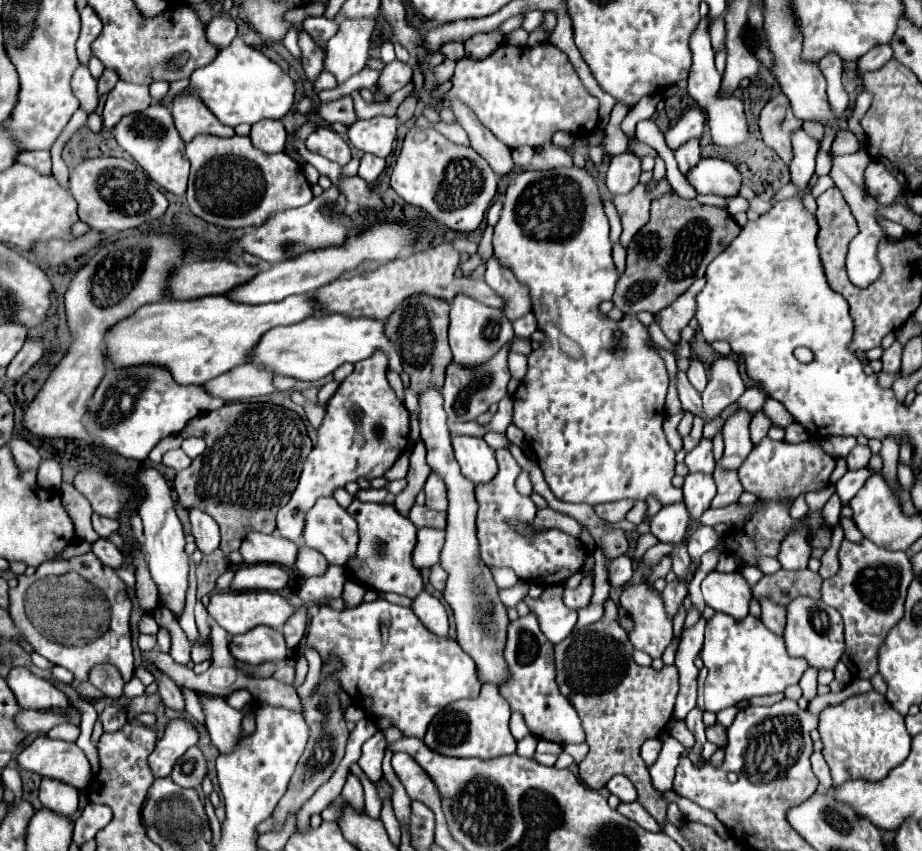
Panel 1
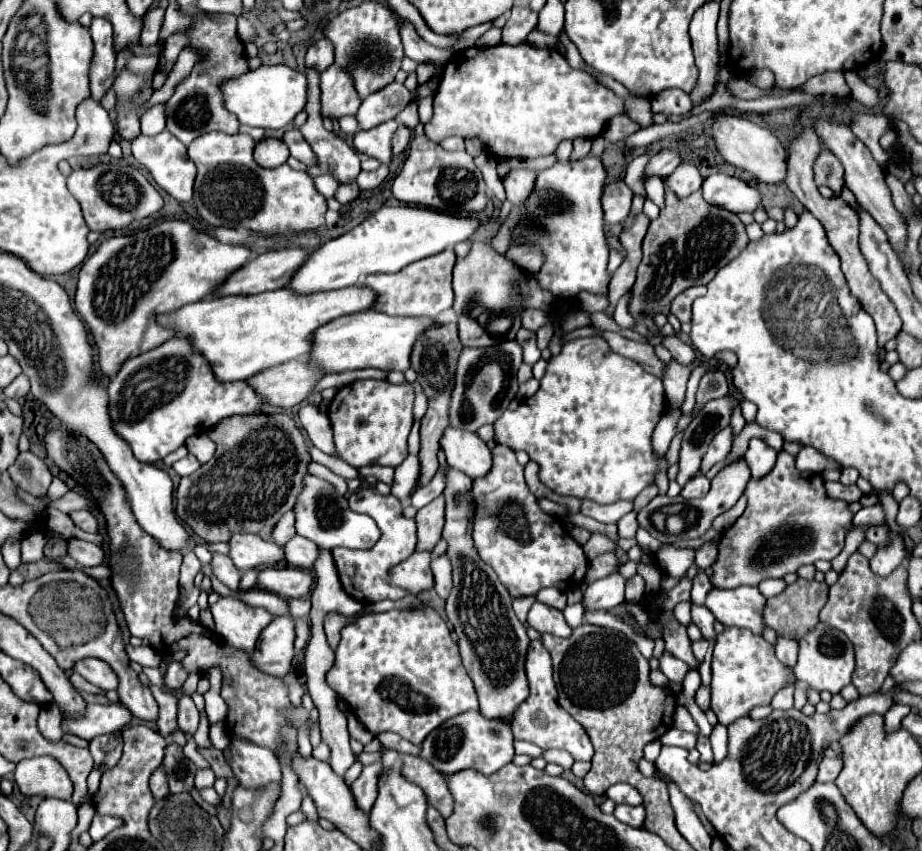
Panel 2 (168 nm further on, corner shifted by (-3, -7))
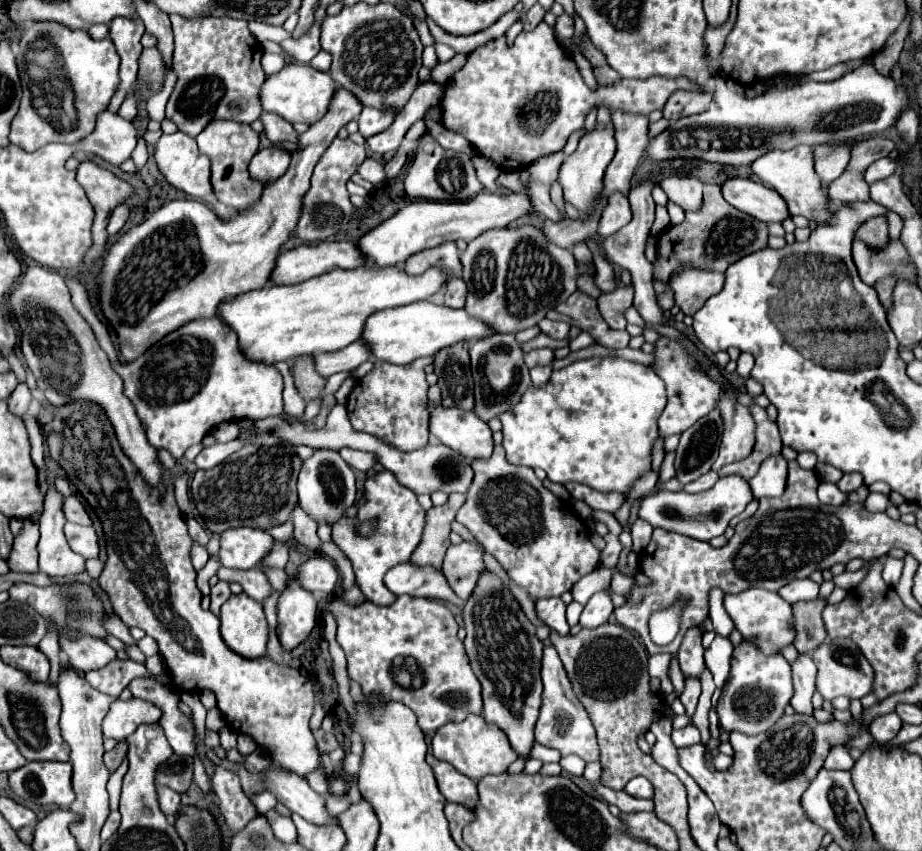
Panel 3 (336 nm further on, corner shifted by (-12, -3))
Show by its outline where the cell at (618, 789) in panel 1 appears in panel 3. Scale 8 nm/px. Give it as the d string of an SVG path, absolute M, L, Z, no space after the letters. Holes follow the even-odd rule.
M632 778L624 790L634 798L652 798L654 796L654 788L646 778Z

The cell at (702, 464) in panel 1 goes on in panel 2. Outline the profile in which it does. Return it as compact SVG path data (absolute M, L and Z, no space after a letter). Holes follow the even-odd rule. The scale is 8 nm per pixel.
M727 426L727 428L723 428L715 438L713 438L713 442L711 442L711 452L707 452L705 454L705 458L703 458L703 464L701 464L701 472L705 474L705 472L709 472L717 462L721 462L721 460L725 460L727 456L729 456L729 452L731 452L731 446L733 446L733 430L731 430L731 426Z

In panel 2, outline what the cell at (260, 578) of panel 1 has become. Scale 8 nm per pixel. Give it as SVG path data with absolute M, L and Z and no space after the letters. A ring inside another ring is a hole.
M265 568L259 574L259 588L265 588L281 598L303 598L311 592L315 574L301 568Z

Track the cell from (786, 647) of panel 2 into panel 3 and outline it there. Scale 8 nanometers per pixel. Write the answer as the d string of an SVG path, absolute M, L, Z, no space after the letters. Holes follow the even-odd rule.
M806 652L798 654L796 662L792 664L794 696L790 700L792 708L798 714L812 714L812 702L810 702L810 698L816 692L814 678L816 678L816 666L814 666L810 654L806 654Z

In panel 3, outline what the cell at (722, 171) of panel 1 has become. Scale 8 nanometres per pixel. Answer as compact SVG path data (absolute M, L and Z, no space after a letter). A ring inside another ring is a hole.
M748 178L726 180L722 184L722 196L734 208L748 212L762 222L782 222L788 218L788 208L778 192Z

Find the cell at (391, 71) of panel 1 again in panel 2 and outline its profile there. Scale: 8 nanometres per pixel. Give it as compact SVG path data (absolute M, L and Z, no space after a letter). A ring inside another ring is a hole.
M393 82L387 88L367 96L361 102L361 106L355 114L357 124L361 130L375 128L375 126L395 118L409 102L411 102L411 92L403 84Z

